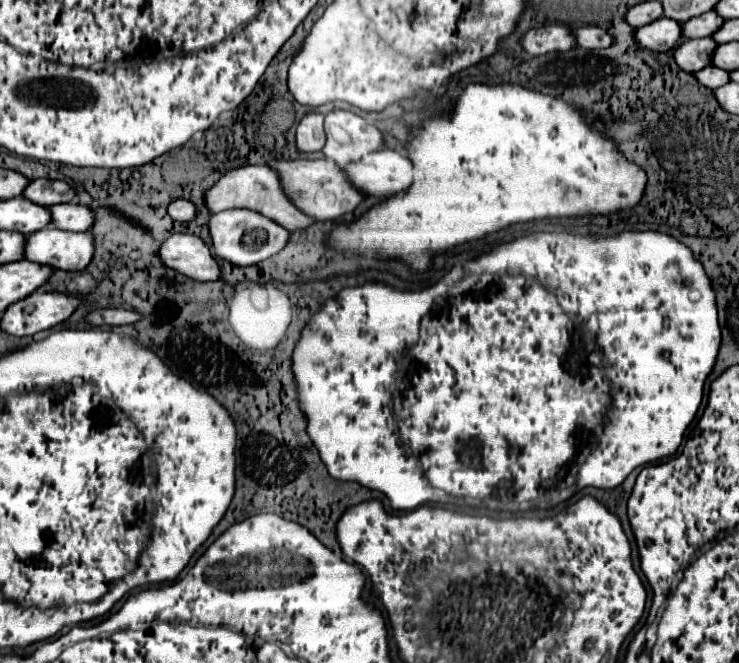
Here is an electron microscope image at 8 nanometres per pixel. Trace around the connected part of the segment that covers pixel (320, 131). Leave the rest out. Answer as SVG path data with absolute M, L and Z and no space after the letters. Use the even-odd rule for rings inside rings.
M307 114L297 126L297 148L301 152L321 152L325 146L325 126L321 114Z

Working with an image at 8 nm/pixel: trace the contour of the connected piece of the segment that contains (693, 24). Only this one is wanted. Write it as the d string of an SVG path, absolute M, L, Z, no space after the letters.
M707 12L703 16L691 18L687 24L683 24L683 38L705 38L705 36L713 36L721 26L723 26L723 18L717 12Z

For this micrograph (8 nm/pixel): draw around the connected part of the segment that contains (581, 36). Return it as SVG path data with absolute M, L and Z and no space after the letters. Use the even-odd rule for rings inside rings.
M585 26L585 28L577 28L573 32L575 32L581 48L609 48L615 42L613 36L599 26Z

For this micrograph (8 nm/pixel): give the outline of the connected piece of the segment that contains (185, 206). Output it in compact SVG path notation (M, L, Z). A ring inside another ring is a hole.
M177 198L175 202L169 204L169 214L173 220L179 222L191 222L197 218L197 206L191 200L185 198Z

